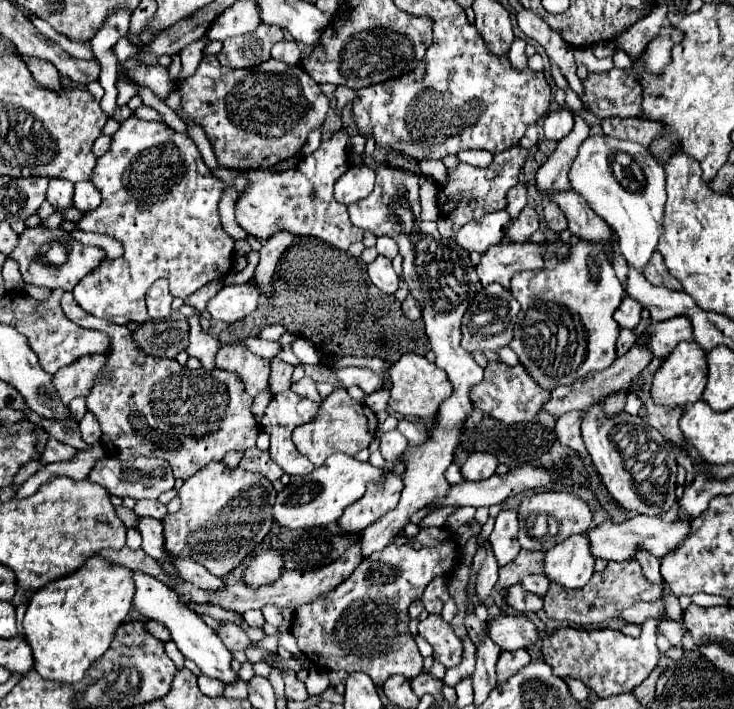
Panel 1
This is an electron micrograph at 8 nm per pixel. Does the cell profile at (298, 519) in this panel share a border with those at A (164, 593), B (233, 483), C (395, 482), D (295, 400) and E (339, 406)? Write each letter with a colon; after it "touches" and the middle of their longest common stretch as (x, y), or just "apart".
A: apart
B: touches (272, 509)
C: touches (364, 494)
D: touches (304, 475)
E: touches (335, 453)

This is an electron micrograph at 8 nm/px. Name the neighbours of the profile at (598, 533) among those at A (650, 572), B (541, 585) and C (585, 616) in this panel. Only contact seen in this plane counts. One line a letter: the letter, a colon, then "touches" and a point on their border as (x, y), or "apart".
A: touches (648, 553)
B: apart
C: touches (621, 562)

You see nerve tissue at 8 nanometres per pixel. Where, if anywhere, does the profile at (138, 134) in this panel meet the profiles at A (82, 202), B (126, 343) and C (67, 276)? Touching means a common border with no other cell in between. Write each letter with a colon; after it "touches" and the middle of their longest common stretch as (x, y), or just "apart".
A: touches (100, 197)
B: touches (87, 311)
C: touches (87, 273)

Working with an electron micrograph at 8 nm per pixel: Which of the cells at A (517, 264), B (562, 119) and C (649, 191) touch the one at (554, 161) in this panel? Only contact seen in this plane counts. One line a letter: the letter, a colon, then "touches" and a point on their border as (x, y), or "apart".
A: apart
B: touches (570, 130)
C: touches (574, 160)

